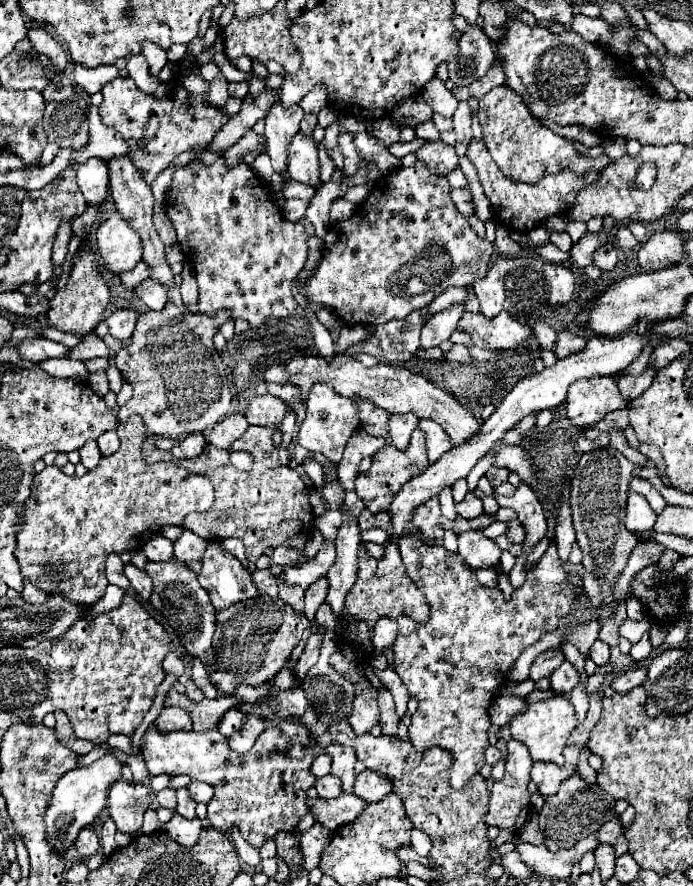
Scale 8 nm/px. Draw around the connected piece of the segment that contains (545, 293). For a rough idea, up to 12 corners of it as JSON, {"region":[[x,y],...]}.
{"region":[[497,257],[473,283],[485,317],[547,319],[575,273],[541,257]]}

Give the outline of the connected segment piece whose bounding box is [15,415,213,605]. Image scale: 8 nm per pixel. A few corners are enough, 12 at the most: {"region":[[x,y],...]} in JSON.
{"region":[[139,415],[83,477],[45,467],[15,533],[21,575],[89,605],[111,553],[213,505],[147,463]]}

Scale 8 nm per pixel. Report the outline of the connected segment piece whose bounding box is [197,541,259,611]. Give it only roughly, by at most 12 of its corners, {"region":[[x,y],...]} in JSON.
{"region":[[207,545],[197,575],[217,611],[259,595],[235,555]]}

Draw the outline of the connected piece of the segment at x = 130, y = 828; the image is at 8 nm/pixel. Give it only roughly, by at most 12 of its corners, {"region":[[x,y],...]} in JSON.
{"region":[[119,779],[107,807],[117,829],[135,835],[151,805],[151,787]]}

